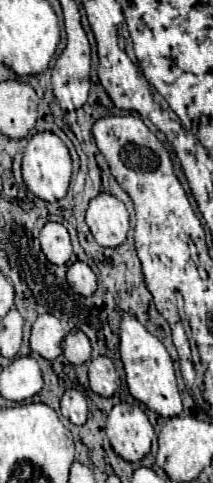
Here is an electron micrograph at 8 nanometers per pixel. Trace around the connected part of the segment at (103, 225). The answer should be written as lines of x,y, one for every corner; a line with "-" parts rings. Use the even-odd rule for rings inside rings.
100,193
90,201
86,223
102,247
118,247
126,241
130,215
126,205
110,193

